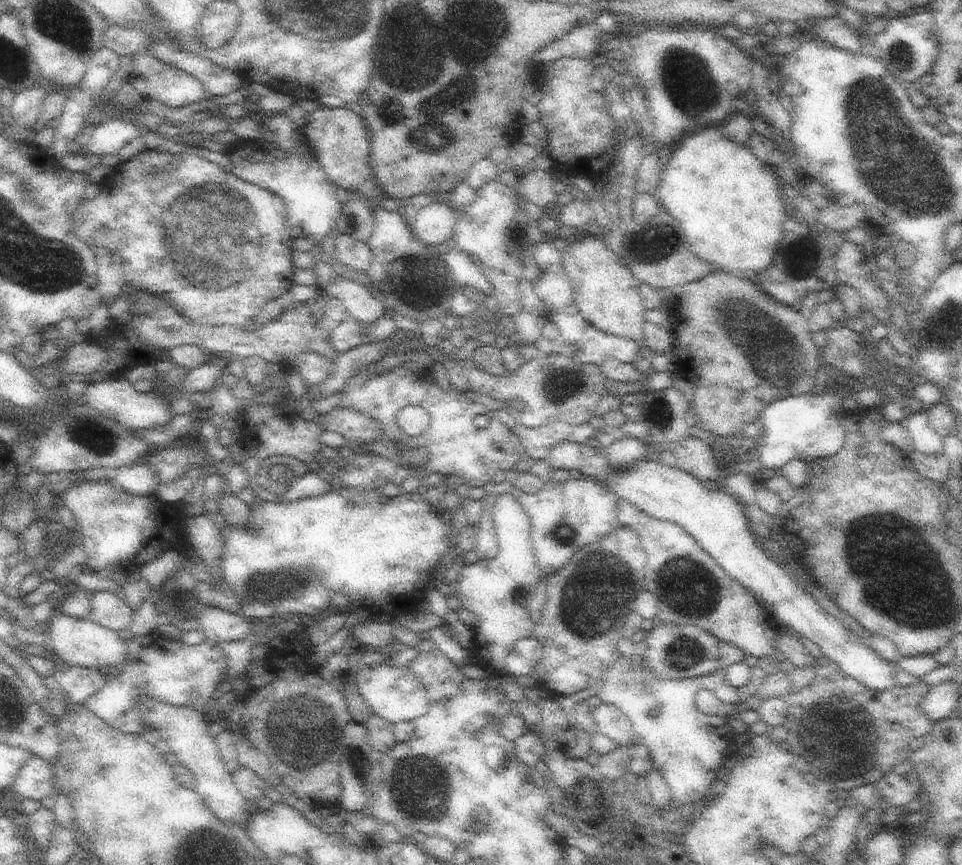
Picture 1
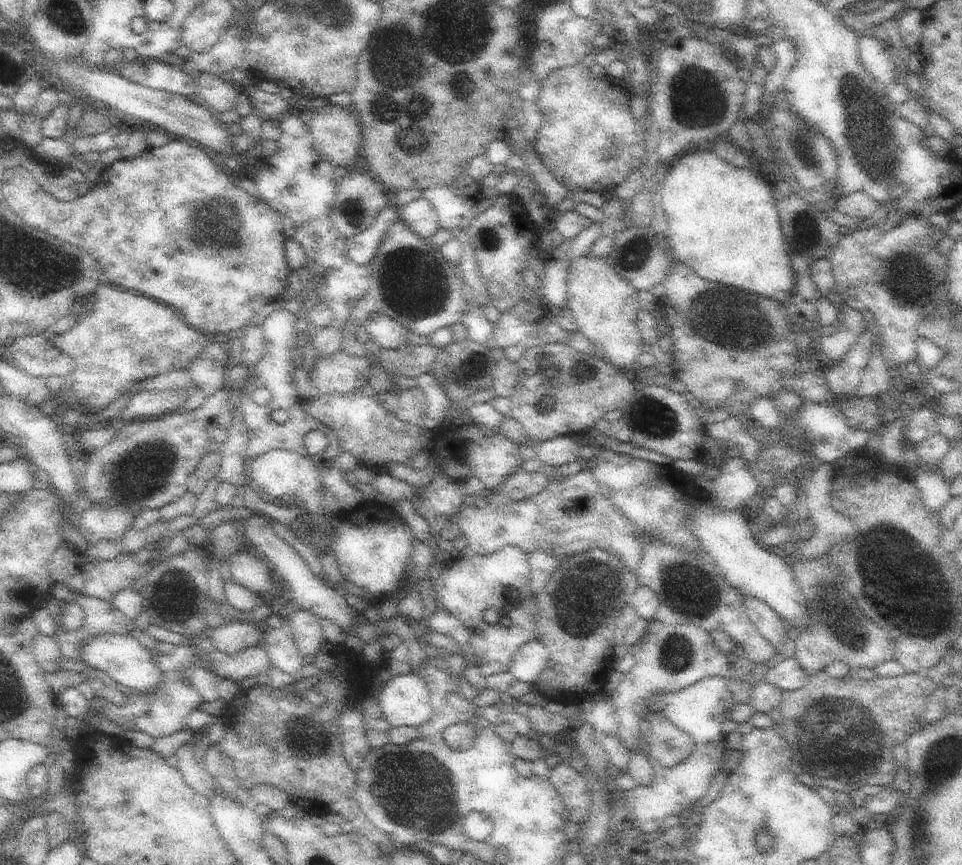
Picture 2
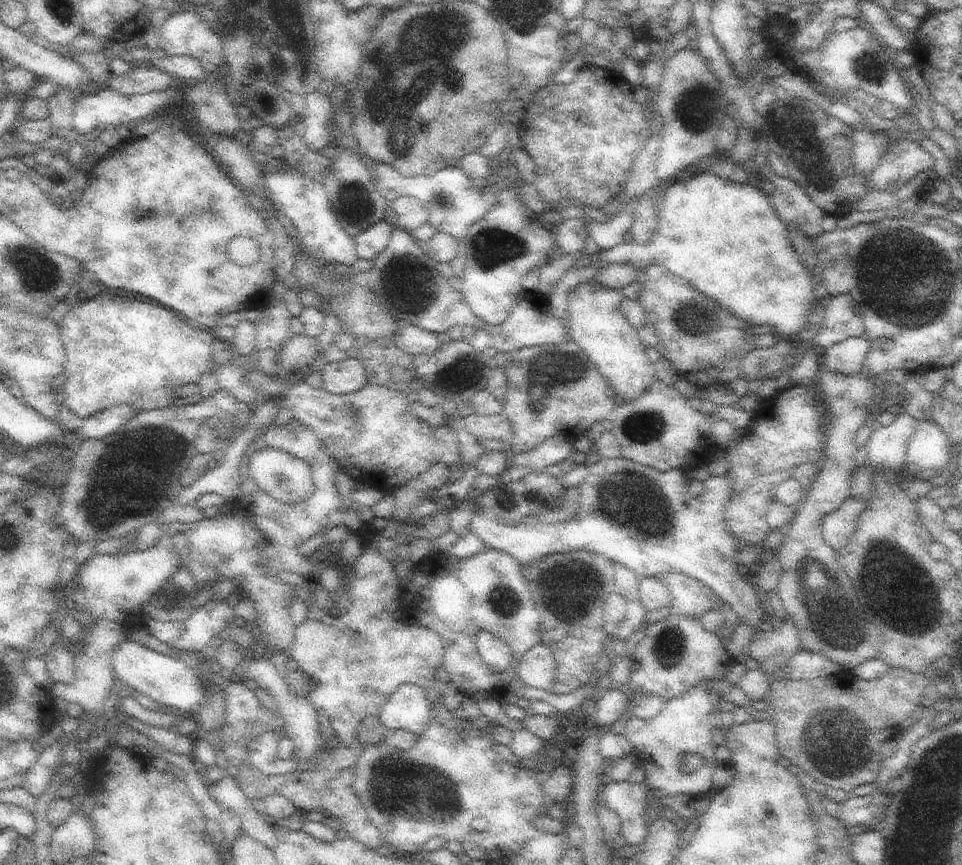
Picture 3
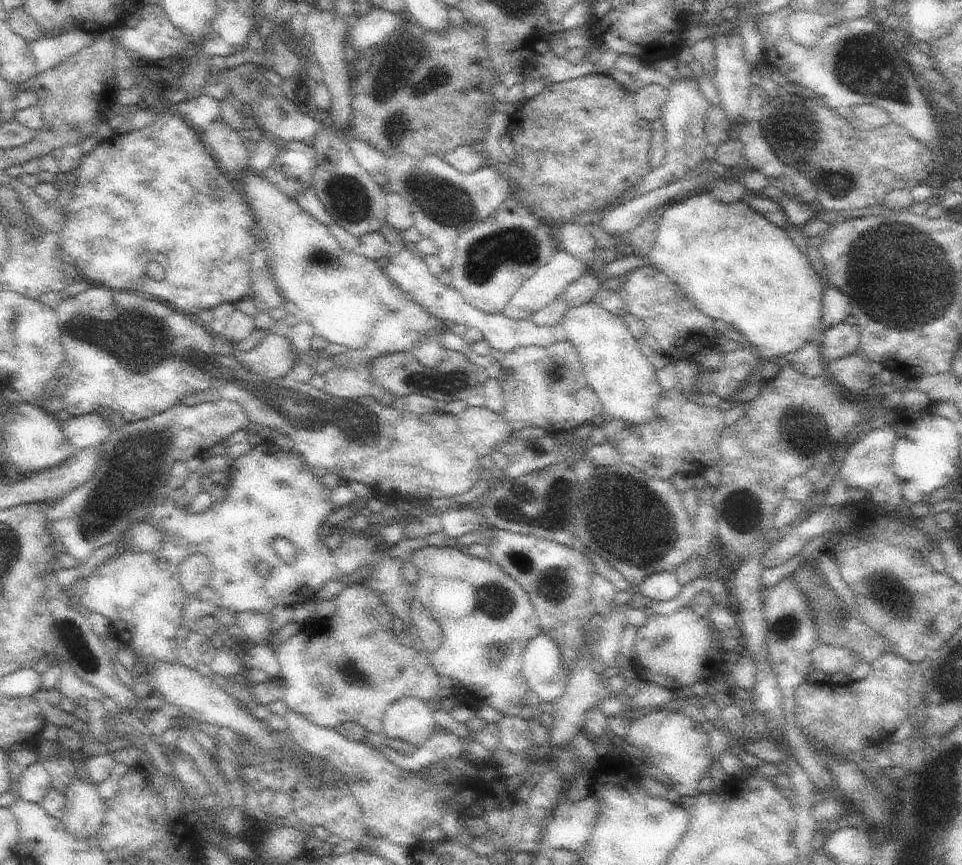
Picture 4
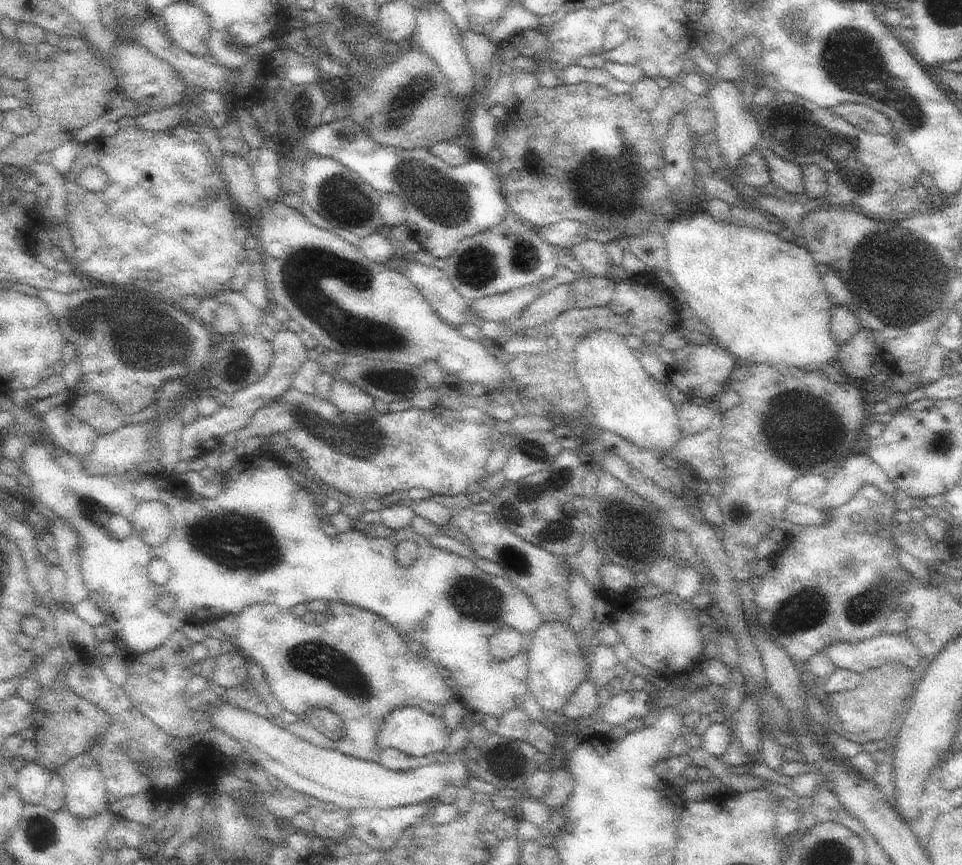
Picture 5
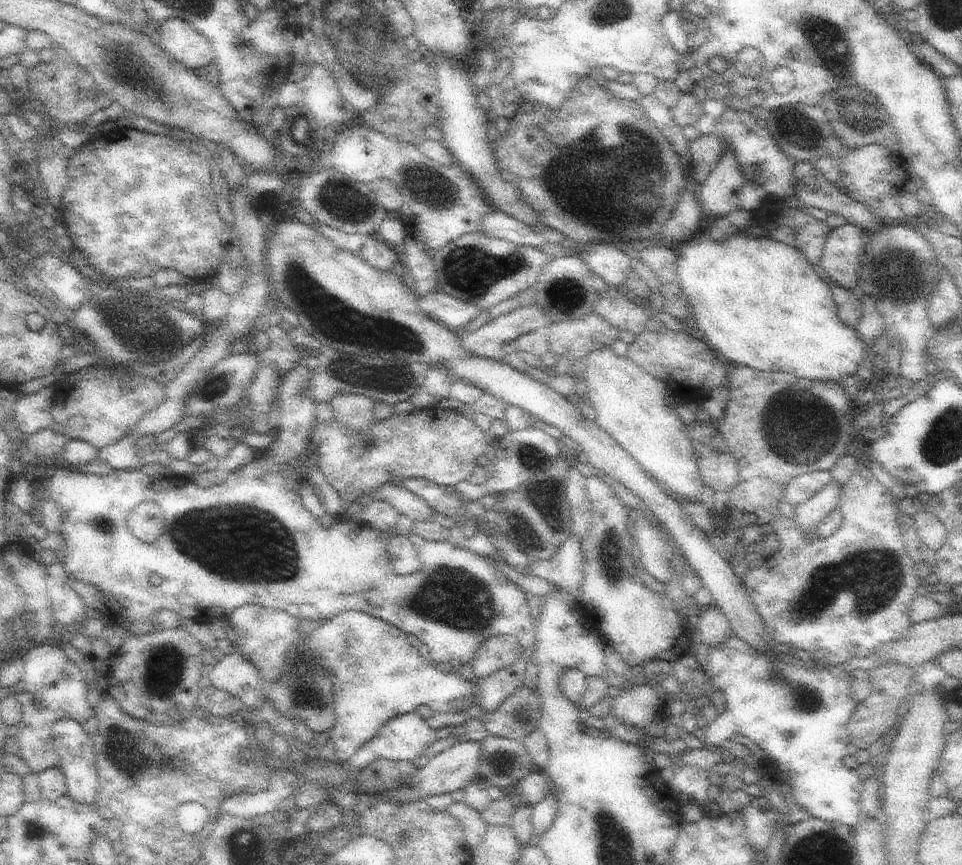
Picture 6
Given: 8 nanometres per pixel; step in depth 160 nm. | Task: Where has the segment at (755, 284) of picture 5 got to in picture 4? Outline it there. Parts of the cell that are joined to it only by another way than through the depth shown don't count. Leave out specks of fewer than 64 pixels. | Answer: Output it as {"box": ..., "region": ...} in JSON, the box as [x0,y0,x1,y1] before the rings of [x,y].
{"box":[642,191,825,360],"region":[[[701,191],[691,194],[688,198],[680,199],[665,210],[659,217],[659,229],[655,245],[649,250],[647,256],[642,256],[650,260],[650,265],[663,272],[668,278],[671,278],[680,290],[695,302],[695,305],[707,315],[710,315],[716,322],[718,319],[730,323],[746,337],[746,345],[750,346],[754,352],[761,354],[768,360],[776,360],[788,356],[793,352],[799,351],[804,344],[810,341],[816,341],[822,345],[824,340],[824,328],[822,317],[824,312],[823,296],[825,293],[825,280],[820,271],[816,270],[806,254],[803,254],[796,244],[790,239],[790,236],[783,228],[770,222],[763,214],[760,214],[753,206],[750,206],[742,199],[732,202],[720,200],[713,192]]]}

